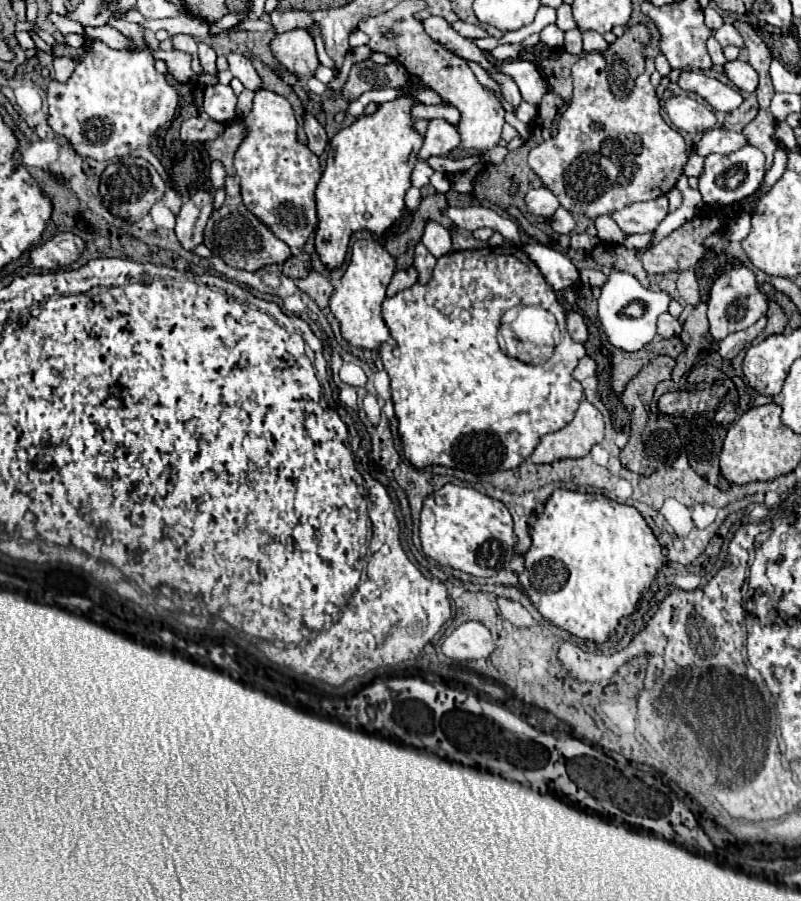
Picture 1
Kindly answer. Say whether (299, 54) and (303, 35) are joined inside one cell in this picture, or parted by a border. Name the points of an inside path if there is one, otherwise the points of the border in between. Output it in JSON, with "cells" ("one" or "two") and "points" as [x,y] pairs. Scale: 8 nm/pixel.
{"cells":"one","points":[[299,45]]}

